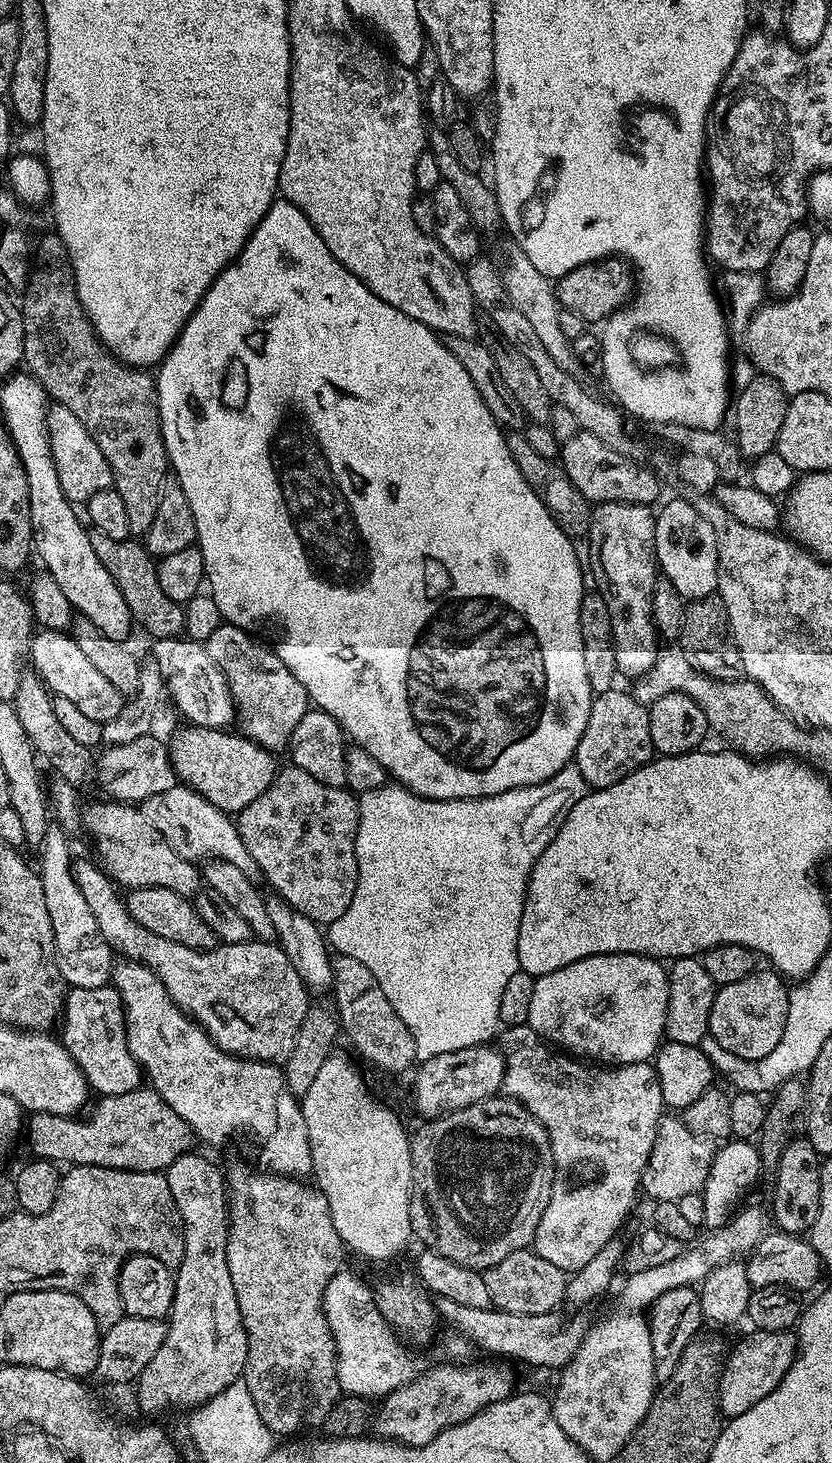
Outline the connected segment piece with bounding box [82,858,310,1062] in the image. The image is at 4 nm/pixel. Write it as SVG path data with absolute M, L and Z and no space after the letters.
M82 858L82 874L98 908L92 911L94 922L98 922L98 930L102 938L106 938L113 953L120 955L121 952L124 960L146 965L160 979L174 1003L191 1016L220 1049L232 1056L241 1056L244 1060L283 1062L290 1058L290 1050L294 1050L298 1030L310 1007L310 996L304 989L302 978L298 978L298 970L294 970L290 958L286 958L279 944L253 938L245 944L220 944L213 950L201 950L158 938L158 934L146 930L146 926L142 926L128 913L117 885L95 859Z

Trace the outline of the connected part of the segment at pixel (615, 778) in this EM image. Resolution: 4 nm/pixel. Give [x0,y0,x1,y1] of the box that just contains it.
[574,686,653,789]

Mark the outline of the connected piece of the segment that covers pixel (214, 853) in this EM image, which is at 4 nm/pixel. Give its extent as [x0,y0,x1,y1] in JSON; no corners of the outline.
[139,786,258,876]

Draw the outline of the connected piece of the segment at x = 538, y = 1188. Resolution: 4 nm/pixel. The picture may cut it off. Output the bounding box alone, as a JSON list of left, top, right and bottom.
[410,1094,554,1270]

